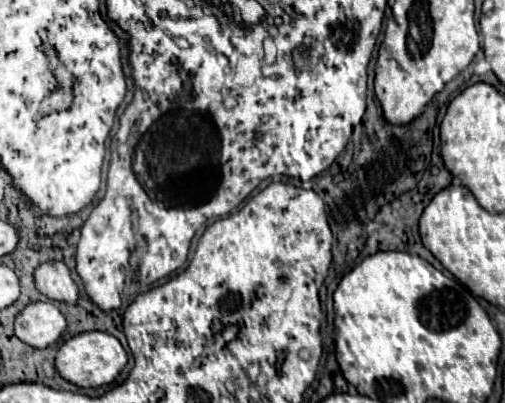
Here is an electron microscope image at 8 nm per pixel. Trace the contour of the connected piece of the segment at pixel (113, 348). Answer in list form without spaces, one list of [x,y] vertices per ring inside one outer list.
[[[88,331],[88,333],[74,335],[68,341],[64,341],[56,353],[56,369],[66,381],[78,387],[98,387],[98,385],[112,383],[124,369],[126,361],[128,357],[122,343],[114,335],[104,331]]]

